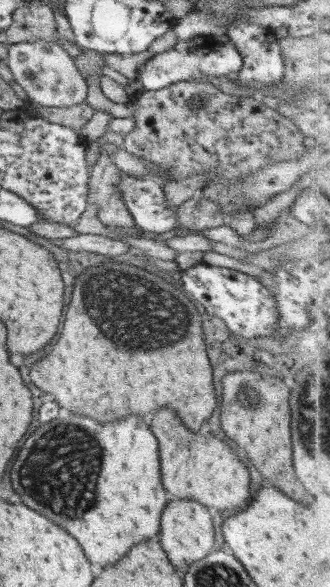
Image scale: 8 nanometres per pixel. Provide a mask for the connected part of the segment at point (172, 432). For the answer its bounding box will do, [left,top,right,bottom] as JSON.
[150,408,250,510]

